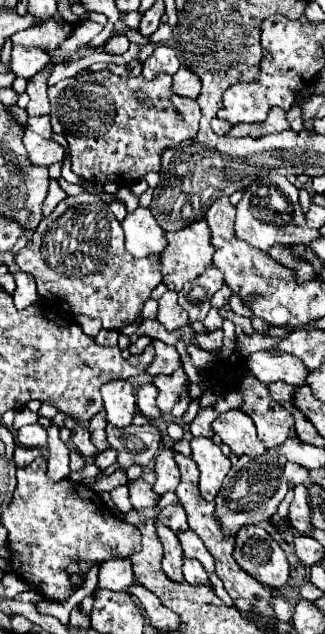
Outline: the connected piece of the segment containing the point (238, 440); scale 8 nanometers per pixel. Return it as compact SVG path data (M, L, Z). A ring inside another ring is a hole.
M232 409L226 413L220 413L212 423L214 433L222 437L222 441L232 449L234 455L248 455L256 457L266 451L264 443L256 437L254 421L248 419L248 415L240 409Z

